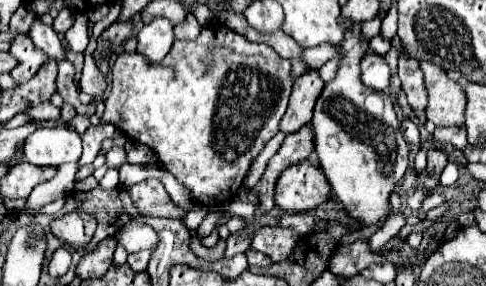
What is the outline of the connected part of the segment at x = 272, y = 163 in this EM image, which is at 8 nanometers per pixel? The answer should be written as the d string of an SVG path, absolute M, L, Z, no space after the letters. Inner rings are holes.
M305 124L299 128L299 132L293 132L291 136L285 136L279 152L269 160L267 170L261 178L261 182L255 186L261 198L261 210L259 212L269 212L273 204L273 190L275 190L275 180L279 180L281 172L287 170L291 164L301 164L307 160L313 152L313 142L311 140L311 124Z

